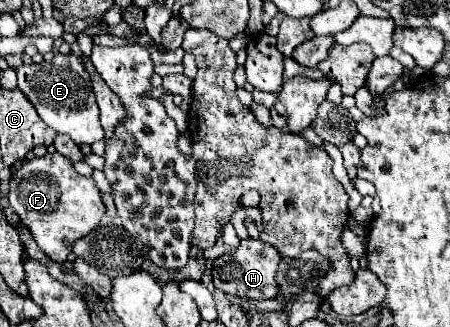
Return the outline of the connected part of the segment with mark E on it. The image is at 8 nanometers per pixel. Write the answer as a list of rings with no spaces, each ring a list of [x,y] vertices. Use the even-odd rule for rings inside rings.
[[[72,45],[70,55],[56,53],[54,59],[42,61],[40,65],[20,65],[18,69],[18,89],[30,97],[30,103],[36,107],[40,119],[56,129],[62,135],[68,135],[76,145],[92,145],[104,137],[104,129],[100,127],[100,111],[96,105],[96,97],[90,85],[90,75],[82,65],[82,53],[76,45]]]

